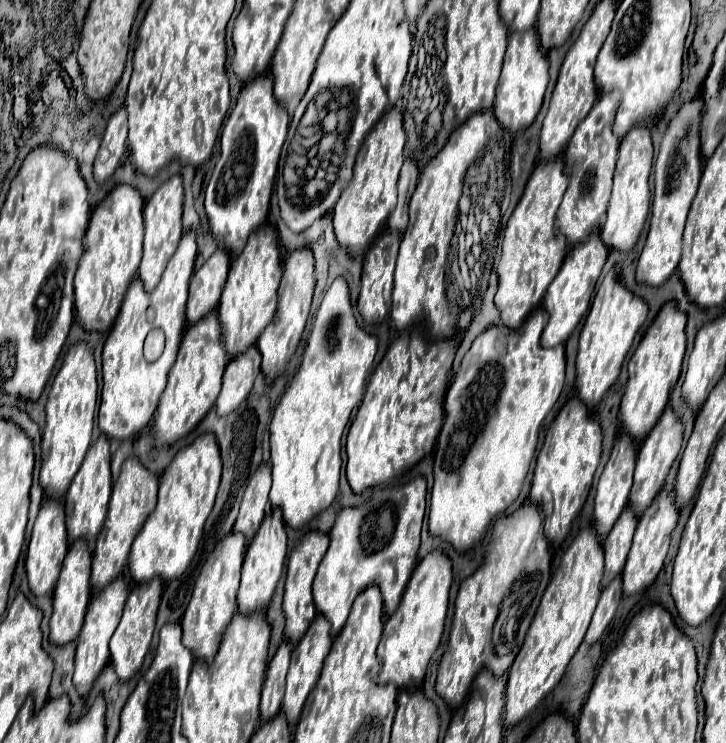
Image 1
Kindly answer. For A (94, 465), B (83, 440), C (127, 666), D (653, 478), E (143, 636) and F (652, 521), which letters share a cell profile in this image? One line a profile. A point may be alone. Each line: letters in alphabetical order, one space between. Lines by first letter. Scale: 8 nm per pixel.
A
B
C E
D
F

